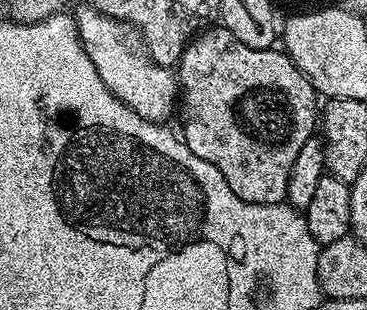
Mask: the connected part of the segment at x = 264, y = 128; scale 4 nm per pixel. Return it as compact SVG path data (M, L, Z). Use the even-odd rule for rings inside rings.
M205 28L185 47L179 63L179 118L187 148L199 160L215 164L227 180L227 188L239 200L251 204L282 205L286 201L287 180L299 148L314 137L319 126L319 95L303 72L281 48L247 48L224 28Z

